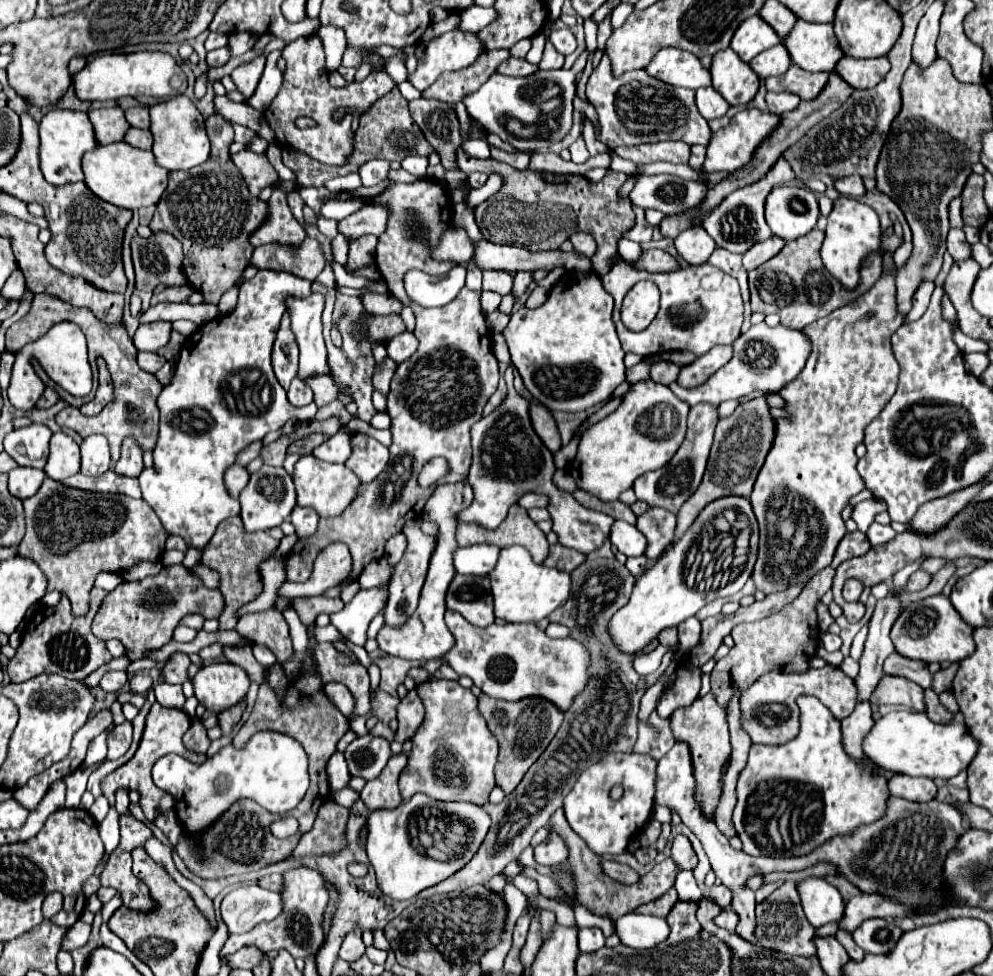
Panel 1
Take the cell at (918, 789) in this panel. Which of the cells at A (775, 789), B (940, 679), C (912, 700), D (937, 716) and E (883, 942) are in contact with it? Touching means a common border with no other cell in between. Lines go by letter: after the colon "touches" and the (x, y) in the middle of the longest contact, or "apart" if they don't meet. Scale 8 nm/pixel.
A: touches (887, 788)
B: apart
C: apart
D: apart
E: apart

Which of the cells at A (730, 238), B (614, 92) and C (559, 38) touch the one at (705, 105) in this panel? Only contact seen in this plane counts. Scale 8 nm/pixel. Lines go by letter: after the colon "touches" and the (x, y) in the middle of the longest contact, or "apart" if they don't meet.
A: apart
B: touches (697, 108)
C: apart

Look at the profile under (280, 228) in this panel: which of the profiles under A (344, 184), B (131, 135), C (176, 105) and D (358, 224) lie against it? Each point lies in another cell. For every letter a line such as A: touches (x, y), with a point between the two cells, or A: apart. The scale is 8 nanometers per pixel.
A: apart
B: apart
C: apart
D: apart

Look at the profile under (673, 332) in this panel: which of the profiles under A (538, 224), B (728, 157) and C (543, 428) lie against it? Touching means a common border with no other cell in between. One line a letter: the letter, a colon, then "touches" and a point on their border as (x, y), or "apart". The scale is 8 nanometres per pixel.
A: touches (609, 269)
B: apart
C: apart

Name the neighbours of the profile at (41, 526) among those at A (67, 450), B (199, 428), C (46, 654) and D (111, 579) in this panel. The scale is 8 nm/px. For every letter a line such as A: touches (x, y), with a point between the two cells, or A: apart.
A: touches (53, 479)
B: touches (156, 515)
C: touches (69, 604)
D: touches (104, 572)

